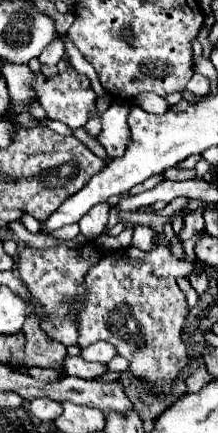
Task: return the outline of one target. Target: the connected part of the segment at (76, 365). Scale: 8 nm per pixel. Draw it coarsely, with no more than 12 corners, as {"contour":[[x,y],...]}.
{"contour":[[65,357],[63,369],[87,381],[107,373],[107,365]]}

